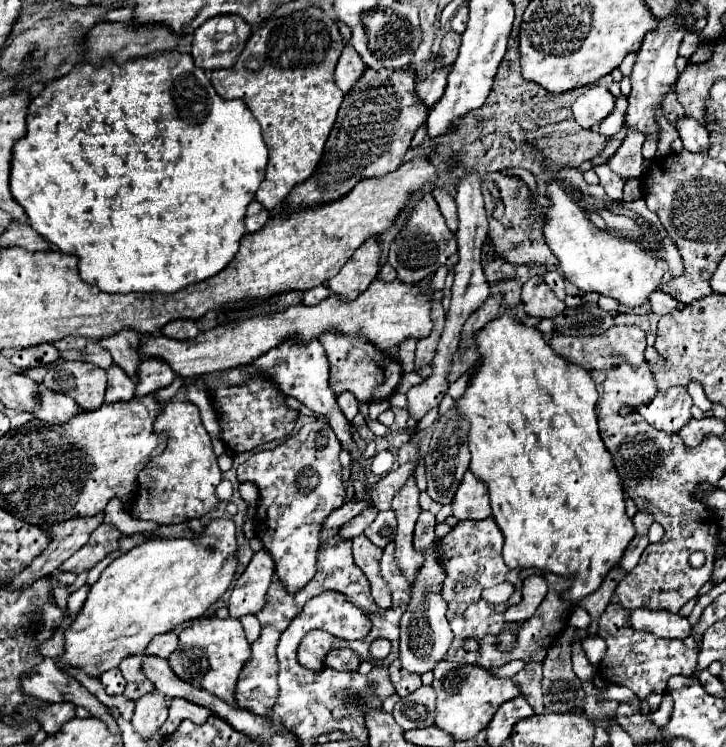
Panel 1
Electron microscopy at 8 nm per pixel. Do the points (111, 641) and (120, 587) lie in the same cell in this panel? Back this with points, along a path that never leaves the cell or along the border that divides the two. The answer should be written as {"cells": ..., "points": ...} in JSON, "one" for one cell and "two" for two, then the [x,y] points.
{"cells":"one","points":[[104,637]]}

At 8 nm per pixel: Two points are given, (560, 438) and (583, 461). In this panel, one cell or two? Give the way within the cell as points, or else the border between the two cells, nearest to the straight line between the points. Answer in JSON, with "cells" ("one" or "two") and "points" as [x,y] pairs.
{"cells":"one","points":[[569,434]]}

